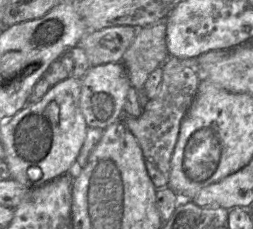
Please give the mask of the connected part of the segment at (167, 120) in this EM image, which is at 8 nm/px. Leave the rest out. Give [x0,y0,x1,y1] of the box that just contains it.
[126,57,201,189]

